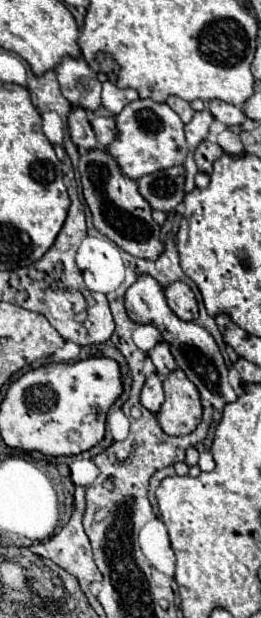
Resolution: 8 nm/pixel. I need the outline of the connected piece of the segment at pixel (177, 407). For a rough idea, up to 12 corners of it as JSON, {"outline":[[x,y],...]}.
{"outline":[[183,370],[163,382],[157,420],[165,434],[191,434],[203,414]]}

